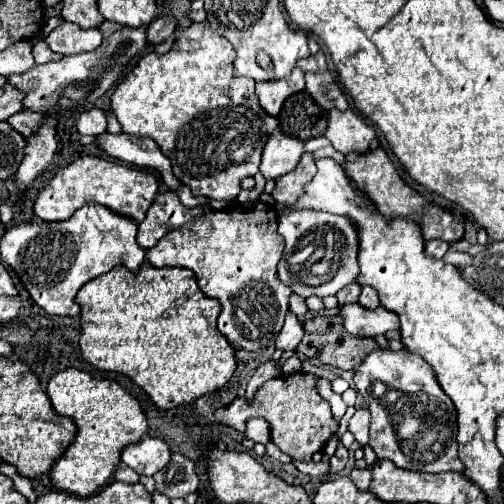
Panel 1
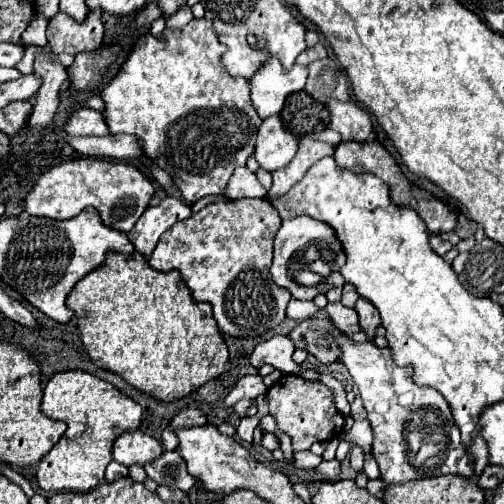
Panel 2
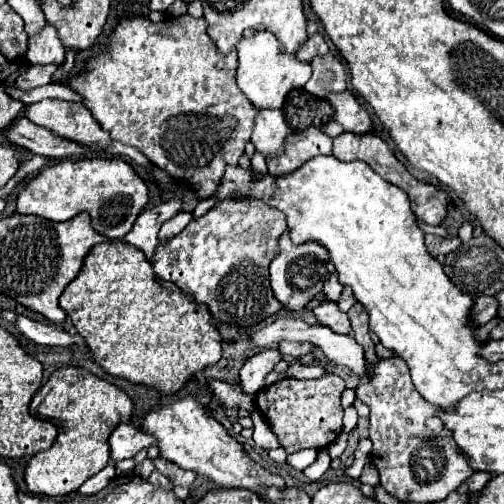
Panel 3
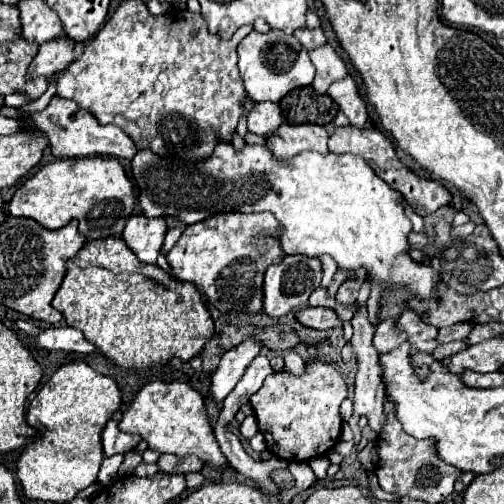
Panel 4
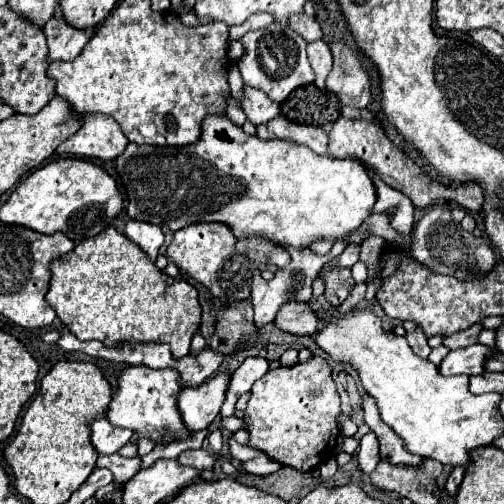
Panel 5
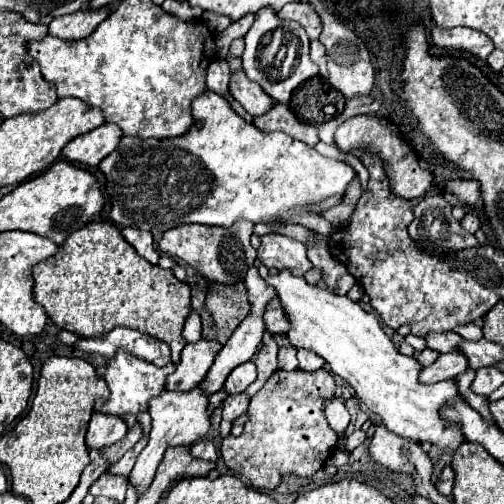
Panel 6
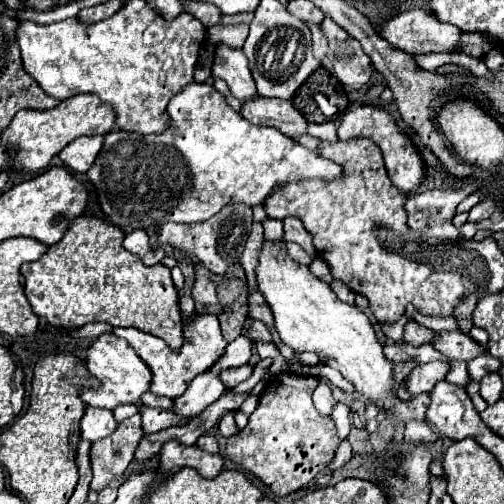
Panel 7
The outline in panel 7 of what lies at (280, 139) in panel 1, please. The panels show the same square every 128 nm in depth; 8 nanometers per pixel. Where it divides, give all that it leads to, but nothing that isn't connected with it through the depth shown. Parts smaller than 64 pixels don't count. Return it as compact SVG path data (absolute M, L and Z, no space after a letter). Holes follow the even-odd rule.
M220 46L216 50L216 60L212 66L212 74L220 76L234 98L240 102L254 100L258 96L258 90L254 86L254 80L248 70L248 58L242 50L234 50L230 46Z

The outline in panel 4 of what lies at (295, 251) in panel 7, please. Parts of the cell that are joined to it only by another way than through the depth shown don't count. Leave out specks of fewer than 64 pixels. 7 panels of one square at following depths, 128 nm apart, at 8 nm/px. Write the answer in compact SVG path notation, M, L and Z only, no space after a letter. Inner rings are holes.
M302 254L284 256L280 264L272 264L266 270L264 276L264 312L268 316L280 318L290 312L296 312L298 308L304 308L308 304L308 296L320 288L322 280L322 264L318 258L308 258Z

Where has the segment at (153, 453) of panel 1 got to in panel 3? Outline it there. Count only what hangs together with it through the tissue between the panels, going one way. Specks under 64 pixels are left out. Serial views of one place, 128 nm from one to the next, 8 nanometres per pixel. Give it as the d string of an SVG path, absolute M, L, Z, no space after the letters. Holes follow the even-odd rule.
M122 422L110 434L108 444L110 444L110 458L114 462L122 462L122 460L134 458L140 450L148 450L150 446L156 446L156 440L146 432L142 432L140 428L128 422Z

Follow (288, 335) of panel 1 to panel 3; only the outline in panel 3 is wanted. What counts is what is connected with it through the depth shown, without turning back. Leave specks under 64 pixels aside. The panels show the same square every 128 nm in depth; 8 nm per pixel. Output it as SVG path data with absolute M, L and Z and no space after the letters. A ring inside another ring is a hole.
M268 348L252 358L246 360L246 364L240 368L240 384L246 394L256 394L264 386L266 374L282 360L282 354L278 348Z

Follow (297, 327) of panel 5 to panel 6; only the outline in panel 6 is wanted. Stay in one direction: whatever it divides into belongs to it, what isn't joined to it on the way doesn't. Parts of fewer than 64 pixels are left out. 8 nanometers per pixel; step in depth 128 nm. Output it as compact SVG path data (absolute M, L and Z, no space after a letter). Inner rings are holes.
M278 298L272 300L272 304L268 304L266 314L264 314L264 322L266 322L268 332L272 332L272 334L286 334L290 330L288 316L284 314L284 306L280 304Z

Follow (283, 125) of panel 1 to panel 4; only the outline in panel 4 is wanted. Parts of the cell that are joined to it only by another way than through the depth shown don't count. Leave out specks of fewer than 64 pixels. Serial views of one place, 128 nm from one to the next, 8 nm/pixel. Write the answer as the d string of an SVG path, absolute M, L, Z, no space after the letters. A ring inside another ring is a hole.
M312 86L306 88L296 88L292 92L288 92L282 100L280 100L280 108L284 114L284 120L288 124L320 124L320 126L328 126L338 108L336 104L326 96L326 94L318 94L312 90Z

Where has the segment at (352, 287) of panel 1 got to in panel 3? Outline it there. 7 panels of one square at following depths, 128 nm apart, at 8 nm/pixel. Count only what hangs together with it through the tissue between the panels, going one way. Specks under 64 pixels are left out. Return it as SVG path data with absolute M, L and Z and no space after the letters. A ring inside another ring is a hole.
M344 288L344 292L342 292L342 296L338 298L338 306L340 306L340 310L342 312L348 312L352 306L356 304L356 298L352 296L352 288Z

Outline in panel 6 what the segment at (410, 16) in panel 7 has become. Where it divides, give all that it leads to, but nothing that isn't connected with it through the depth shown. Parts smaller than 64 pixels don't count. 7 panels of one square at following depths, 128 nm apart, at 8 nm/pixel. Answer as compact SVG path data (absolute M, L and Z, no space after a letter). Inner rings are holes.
M432 28L432 42L442 48L462 48L486 60L494 50L492 38L474 28Z

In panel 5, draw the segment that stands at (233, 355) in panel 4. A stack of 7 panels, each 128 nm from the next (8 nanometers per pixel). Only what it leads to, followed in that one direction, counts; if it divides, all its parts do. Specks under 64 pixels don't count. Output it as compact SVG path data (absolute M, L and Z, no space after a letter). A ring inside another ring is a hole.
M224 370L200 386L184 388L184 392L180 392L180 412L188 428L198 432L210 426L224 404L230 378L232 372Z

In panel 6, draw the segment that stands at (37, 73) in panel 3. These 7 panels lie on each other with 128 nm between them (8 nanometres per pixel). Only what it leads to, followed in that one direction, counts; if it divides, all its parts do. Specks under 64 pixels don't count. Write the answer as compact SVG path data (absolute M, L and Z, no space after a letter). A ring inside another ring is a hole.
M110 6L102 8L102 10L80 10L74 14L66 14L66 16L58 16L56 20L50 22L50 36L56 36L60 40L72 42L72 40L84 40L88 38L96 26L110 14Z

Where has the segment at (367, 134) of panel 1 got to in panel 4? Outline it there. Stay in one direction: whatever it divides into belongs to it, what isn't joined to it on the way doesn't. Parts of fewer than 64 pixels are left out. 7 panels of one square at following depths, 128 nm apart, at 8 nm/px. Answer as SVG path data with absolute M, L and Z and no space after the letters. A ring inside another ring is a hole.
M352 76L332 84L328 88L328 96L340 106L340 110L348 116L352 126L364 128L364 124L368 120L368 112L366 112L366 104L362 102L362 98L358 94L358 86Z

